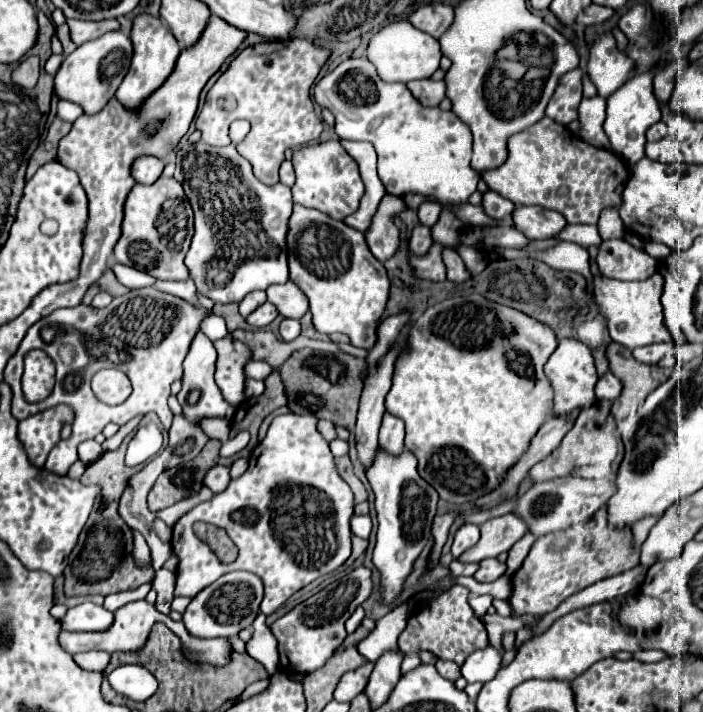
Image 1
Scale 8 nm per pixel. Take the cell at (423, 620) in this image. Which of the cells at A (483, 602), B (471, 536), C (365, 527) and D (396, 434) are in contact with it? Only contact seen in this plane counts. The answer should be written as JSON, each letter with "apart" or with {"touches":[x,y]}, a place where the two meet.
{"A":{"touches":[471,607]},"B":"apart","C":"apart","D":"apart"}

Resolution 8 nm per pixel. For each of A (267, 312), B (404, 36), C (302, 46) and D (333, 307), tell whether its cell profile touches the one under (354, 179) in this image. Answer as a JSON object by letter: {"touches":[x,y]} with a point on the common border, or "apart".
{"A":"apart","B":"apart","C":{"touches":[305,144]},"D":{"touches":[319,211]}}

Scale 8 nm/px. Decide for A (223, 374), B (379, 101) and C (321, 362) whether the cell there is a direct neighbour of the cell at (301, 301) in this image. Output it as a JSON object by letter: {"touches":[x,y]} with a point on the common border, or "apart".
{"A":"apart","B":"apart","C":"apart"}

